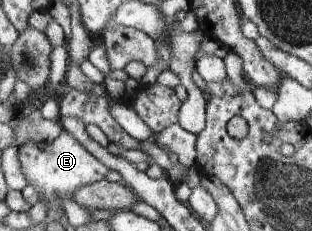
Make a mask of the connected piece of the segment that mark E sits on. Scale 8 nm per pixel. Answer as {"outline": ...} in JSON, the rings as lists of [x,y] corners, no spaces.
{"outline":[[[67,130],[61,132],[61,135],[55,141],[41,143],[40,145],[25,144],[19,147],[19,151],[28,185],[33,186],[39,194],[39,199],[48,205],[48,212],[51,208],[57,207],[58,212],[64,213],[61,208],[63,199],[73,200],[77,191],[80,191],[84,185],[105,179],[110,169]]]}

